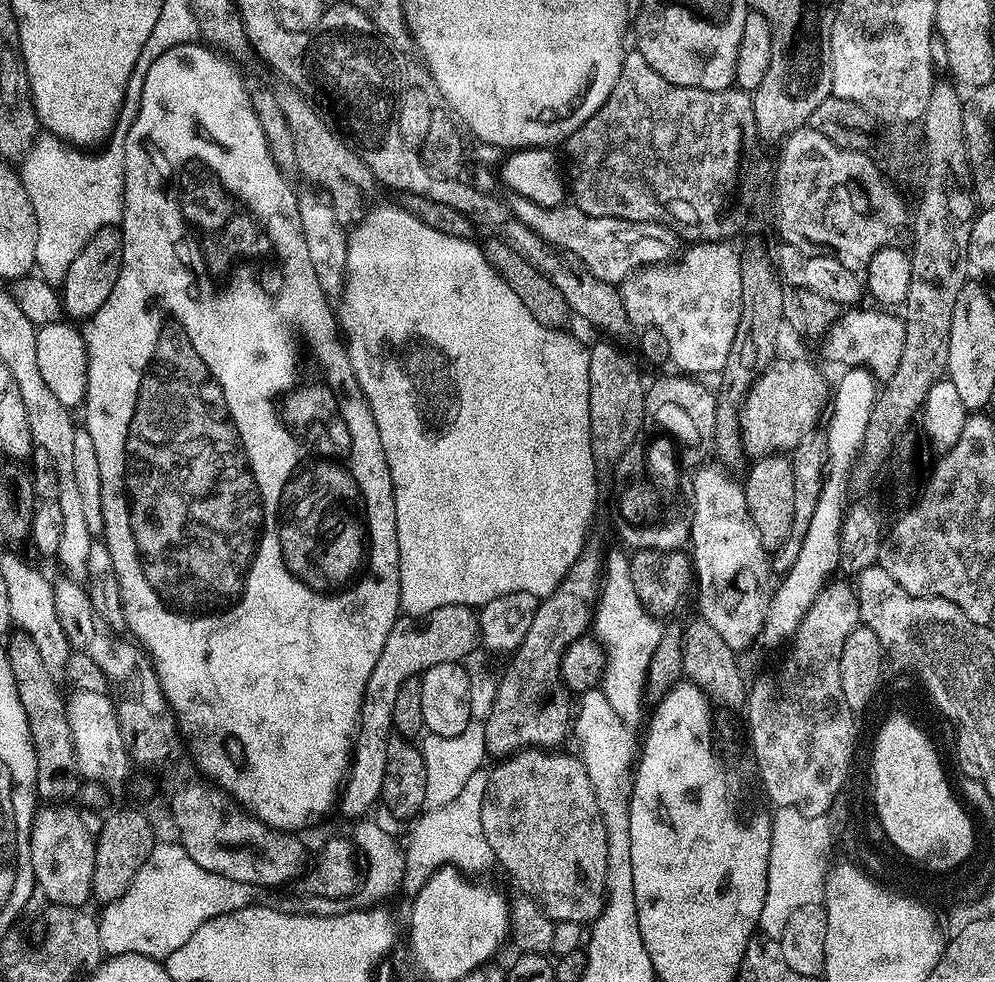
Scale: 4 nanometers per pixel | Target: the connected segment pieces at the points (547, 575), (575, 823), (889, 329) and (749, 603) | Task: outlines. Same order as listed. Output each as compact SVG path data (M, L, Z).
M393 206L393 208L376 208L376 209L374 209L374 210L373 210L373 212L368 212L368 213L367 213L367 212L368 212L368 211L365 211L365 212L364 212L364 213L363 213L363 215L361 215L361 216L360 216L360 217L359 217L359 219L357 219L357 220L356 220L356 221L355 221L355 223L356 223L356 222L357 222L357 224L356 224L356 229L354 229L354 230L353 230L353 232L351 232L351 231L349 231L349 232L348 232L348 233L347 233L347 250L346 250L346 264L345 264L345 272L344 272L344 284L343 284L343 291L342 291L342 292L340 292L340 294L339 294L339 296L338 296L338 301L340 301L340 308L339 308L339 304L338 304L338 327L339 327L339 329L340 329L340 331L341 331L341 333L342 333L342 339L343 339L343 341L344 341L344 343L345 343L345 345L346 345L346 347L347 347L347 349L348 349L348 357L349 357L349 358L350 358L350 366L351 366L351 367L352 367L352 369L353 369L353 370L354 370L354 378L358 378L358 386L359 386L359 387L360 387L360 389L361 389L361 390L362 390L362 394L363 394L363 395L364 395L364 400L365 400L365 401L366 401L366 402L367 402L367 404L368 404L368 405L369 405L369 406L370 406L370 414L374 414L374 426L378 426L378 438L382 438L382 450L383 450L383 451L384 451L384 453L385 453L385 454L386 454L386 462L387 462L387 463L388 463L388 469L389 469L389 470L390 470L390 478L391 478L391 479L392 479L392 493L393 493L393 494L394 494L394 510L395 510L395 511L396 511L396 529L397 529L397 530L398 530L398 562L399 562L399 563L400 563L400 606L401 606L401 609L402 609L402 612L403 612L403 615L404 615L404 616L405 616L405 617L408 617L408 618L423 618L423 617L426 617L426 616L428 616L428 615L430 615L430 614L431 614L431 613L432 613L432 612L433 612L433 611L434 611L434 610L438 610L438 609L439 609L439 608L441 608L441 607L442 607L442 606L446 606L446 605L447 605L447 604L467 604L467 605L469 605L469 606L482 606L482 605L483 605L483 604L485 604L485 603L486 603L486 602L490 602L490 601L491 601L491 600L493 600L493 599L494 599L494 598L498 598L498 597L499 597L499 596L501 596L501 595L502 595L502 594L514 594L514 593L515 593L515 592L529 592L529 593L530 593L530 594L534 594L534 595L535 595L535 596L537 596L537 597L538 597L538 598L543 598L543 597L546 597L546 596L549 596L549 595L550 595L550 594L551 594L551 593L552 593L552 591L553 591L553 590L555 590L555 589L556 589L556 587L558 587L558 585L559 585L559 584L560 584L560 583L561 583L561 582L562 582L562 578L563 578L563 577L564 577L564 575L565 575L565 574L567 574L567 573L568 573L568 571L569 571L569 570L570 570L570 566L571 566L571 565L572 565L572 564L573 564L573 563L574 563L574 562L575 562L575 560L577 560L577 558L578 558L578 557L580 557L580 553L581 553L581 552L583 552L583 551L584 551L584 549L585 549L585 547L586 547L586 541L584 541L584 539L586 539L586 538L587 538L587 536L588 536L588 527L590 527L590 526L591 526L591 524L592 524L592 514L593 514L593 513L594 513L594 512L595 512L595 510L596 510L596 471L598 471L598 465L597 465L597 463L596 463L596 459L595 459L595 458L594 458L594 454L593 454L593 453L592 453L592 443L591 443L591 442L590 442L590 362L589 362L589 361L588 361L588 353L589 353L589 349L588 349L588 348L587 348L587 347L586 347L586 344L585 344L585 348L584 348L584 344L583 344L583 342L582 342L582 341L580 341L580 340L575 340L575 338L574 338L574 337L572 337L572 336L571 336L571 334L570 334L570 333L568 333L568 332L564 332L564 331L568 331L568 330L561 330L561 329L560 329L560 328L548 328L548 327L546 327L546 326L545 326L545 325L544 325L544 324L543 324L543 323L542 323L542 322L538 322L538 318L534 318L534 314L530 314L530 310L526 310L526 306L522 306L522 301L521 301L521 300L520 300L520 299L519 299L519 298L518 298L518 294L514 294L514 290L510 290L510 286L506 286L506 282L505 282L505 281L504 281L504 279L503 279L503 278L501 278L501 277L500 277L500 275L499 275L499 274L497 274L497 273L496 273L496 272L495 272L495 271L494 271L494 270L493 270L493 269L492 269L492 267L491 267L491 266L490 266L490 262L486 262L486 258L485 258L485 257L484 257L484 249L483 249L483 247L481 247L481 245L480 245L480 244L479 244L479 243L477 243L477 244L475 244L475 242L474 242L474 241L475 241L475 239L472 239L472 238L469 238L469 239L467 239L467 240L463 240L463 239L462 239L462 238L454 238L454 237L453 237L453 236L451 236L451 235L450 235L450 234L442 234L442 230L434 230L434 226L426 226L426 222L422 222L422 221L421 221L421 220L419 220L419 219L418 219L418 218L414 218L414 214L410 214L410 213L409 213L409 212L408 212L408 211L407 211L407 210L405 210L405 209L404 209L404 208L401 208L401 207L399 207L399 206Z
M526 748L523 752L515 753L501 759L496 769L488 772L486 782L486 798L482 801L482 834L486 842L490 842L493 861L501 864L512 875L512 880L517 884L519 891L526 896L532 896L551 920L562 922L574 922L583 925L584 920L595 922L601 910L604 908L604 887L606 886L606 850L608 849L608 831L602 822L602 814L598 810L598 798L594 798L594 786L584 769L584 761L579 755L567 756L564 750L541 750L538 748Z
M852 306L841 311L819 341L820 352L832 364L844 364L845 369L865 368L878 382L894 378L898 362L902 362L902 349L906 347L903 319L888 310L874 312L865 306Z
M700 466L695 469L694 475L696 477L692 480L692 496L691 496L691 512L692 517L692 535L690 537L690 555L694 565L695 575L698 577L698 588L700 584L700 612L698 612L699 619L710 622L710 626L714 626L715 632L722 637L722 642L726 642L726 646L730 646L732 651L740 654L743 653L743 648L748 648L753 643L754 645L760 639L760 632L764 628L764 619L768 613L768 607L772 601L772 594L774 591L774 576L770 571L770 556L769 553L762 546L760 535L756 533L754 522L750 518L750 510L746 506L746 498L744 497L743 487L739 483L736 484L730 477L726 476L719 467L708 468L709 466Z

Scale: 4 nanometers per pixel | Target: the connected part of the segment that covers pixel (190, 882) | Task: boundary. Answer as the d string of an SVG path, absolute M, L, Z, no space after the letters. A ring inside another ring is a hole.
M179 842L153 843L142 870L134 874L130 890L114 902L103 905L98 916L98 938L101 953L108 956L142 954L163 962L178 946L189 940L190 934L215 916L253 907L258 890L250 882L234 882L222 874L202 870Z

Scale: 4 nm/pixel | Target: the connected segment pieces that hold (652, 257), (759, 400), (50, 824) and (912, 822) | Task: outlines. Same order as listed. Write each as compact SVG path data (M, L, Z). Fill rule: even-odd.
M516 194L511 197L510 207L514 215L526 222L526 226L530 226L530 230L534 230L534 234L541 236L547 244L574 254L574 258L583 262L594 278L615 285L640 267L667 261L673 255L672 247L678 243L676 233L665 224L591 216L571 202L542 205Z
M774 359L742 401L739 418L743 451L752 458L791 453L798 446L801 431L815 425L812 423L829 400L830 384L810 361Z
M64 802L37 807L30 834L30 866L34 866L36 884L46 890L49 902L84 908L87 900L93 899L96 842L94 836L82 826L77 809L68 807L72 806Z
M892 716L876 732L876 745L872 748L872 777L870 783L876 787L876 796L872 800L878 802L878 814L884 816L886 831L892 832L892 840L904 848L904 852L909 852L912 856L920 856L920 860L928 860L928 864L956 864L959 856L972 856L974 850L972 847L976 844L976 832L972 829L972 820L964 813L962 805L956 801L956 796L952 793L952 788L948 785L948 780L944 777L944 768L940 765L940 756L936 753L936 748L932 745L932 740L911 720L908 716Z

